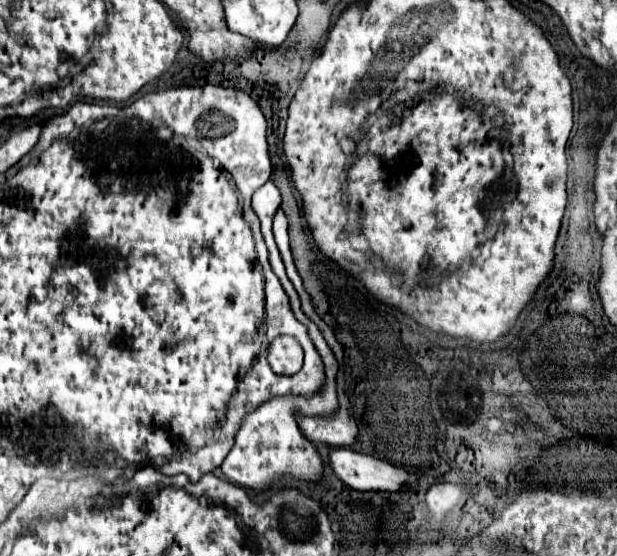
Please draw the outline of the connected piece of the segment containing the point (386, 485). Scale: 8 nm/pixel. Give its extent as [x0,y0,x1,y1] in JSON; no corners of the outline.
[330,448,416,492]

